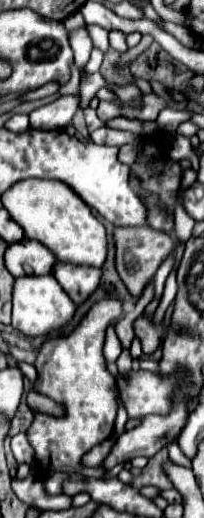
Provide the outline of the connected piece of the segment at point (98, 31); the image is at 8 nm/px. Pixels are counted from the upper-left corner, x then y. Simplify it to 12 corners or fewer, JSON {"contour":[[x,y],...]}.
{"contour":[[87,25],[95,48],[106,53],[108,31],[98,25]]}

